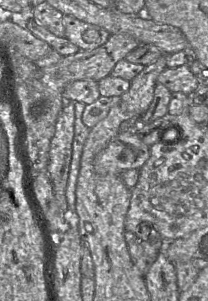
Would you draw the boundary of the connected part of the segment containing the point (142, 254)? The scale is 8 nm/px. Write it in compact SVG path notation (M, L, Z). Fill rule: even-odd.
M147 222L139 224L134 232L126 232L126 241L131 259L143 276L167 244L155 227Z

